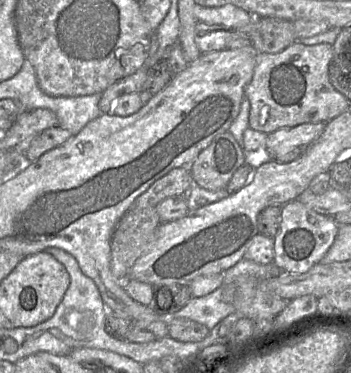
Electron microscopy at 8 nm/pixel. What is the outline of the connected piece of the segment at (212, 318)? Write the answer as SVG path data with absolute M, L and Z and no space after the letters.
M221 285L203 297L192 297L182 309L172 314L172 318L190 319L210 330L213 329L224 318L235 312L232 304L223 301L224 287Z

